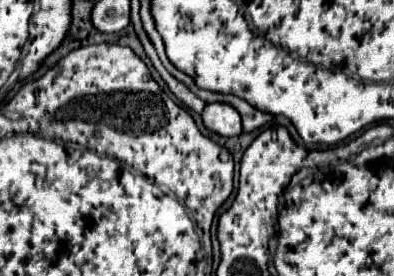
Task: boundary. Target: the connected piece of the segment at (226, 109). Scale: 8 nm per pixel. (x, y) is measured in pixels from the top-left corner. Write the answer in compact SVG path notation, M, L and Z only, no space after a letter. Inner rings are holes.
M207 103L201 117L207 129L223 137L233 137L243 131L241 117L235 109L231 109L229 103Z

